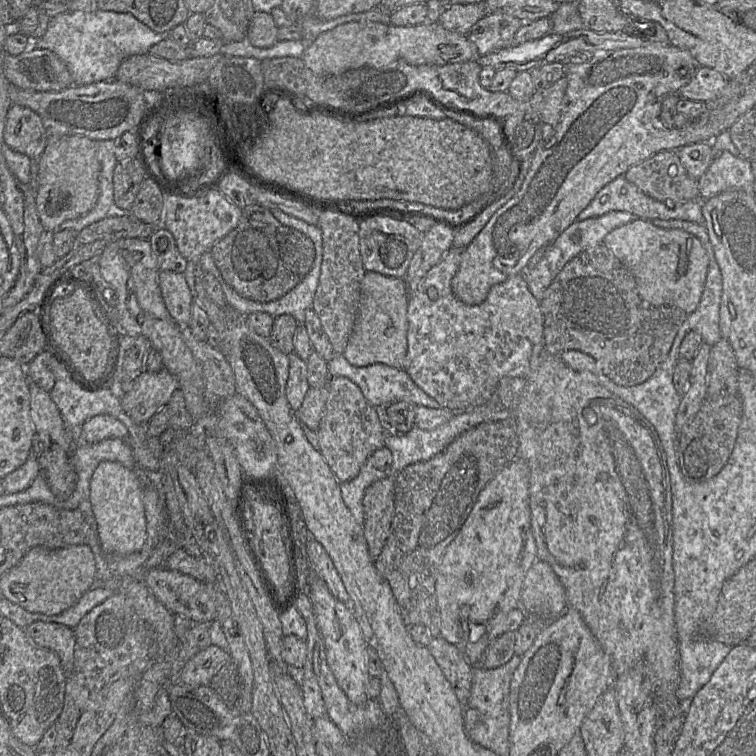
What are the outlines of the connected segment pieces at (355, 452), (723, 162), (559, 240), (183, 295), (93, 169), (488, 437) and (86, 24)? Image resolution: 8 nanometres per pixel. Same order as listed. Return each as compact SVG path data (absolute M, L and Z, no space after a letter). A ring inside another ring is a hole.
M330 377L326 383L328 398L325 412L317 431L319 452L339 483L354 479L363 464L379 448L385 446L385 432L380 423L377 409L368 403L360 388L346 377Z
M728 151L717 153L707 171L699 178L699 197L706 201L722 192L739 189L752 192L754 176L751 161Z
M611 211L599 217L589 218L583 221L576 220L549 245L548 250L534 268L526 269L525 267L522 270L521 275L532 295L540 302L545 290L570 260L581 252L601 244L605 236L612 230L637 219L639 219L637 216L628 212Z
M159 272L159 285L166 308L180 326L188 326L193 296L183 273Z
M85 136L49 137L38 159L36 207L45 232L53 232L63 222L89 213L99 196L101 165L96 141Z
M515 418L485 422L464 432L427 461L395 474L395 502L389 536L374 565L388 581L404 624L424 625L431 636L440 636L440 613L435 581L446 547L455 538L480 492L516 458L519 440Z
M96 10L73 11L50 18L46 33L32 41L32 47L55 53L67 65L76 86L87 85L115 78L124 59L132 55L147 54L149 49L169 38L170 31L157 33L140 22L132 14Z

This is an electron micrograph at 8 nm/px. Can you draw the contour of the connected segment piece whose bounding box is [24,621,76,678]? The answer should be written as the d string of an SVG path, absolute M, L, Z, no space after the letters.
M35 621L24 628L28 638L37 646L48 648L60 658L62 670L68 678L74 668L74 629L55 622Z

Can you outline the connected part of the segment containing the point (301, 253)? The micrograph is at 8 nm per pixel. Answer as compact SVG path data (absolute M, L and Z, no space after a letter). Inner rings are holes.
M261 205L242 208L237 226L214 244L214 262L226 283L240 296L256 302L277 300L309 273L315 259L312 240L302 232L282 225Z

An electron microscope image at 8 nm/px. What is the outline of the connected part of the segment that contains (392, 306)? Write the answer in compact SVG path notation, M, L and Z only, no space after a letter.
M366 271L360 285L359 307L343 355L357 367L382 363L406 368L408 290L404 279Z

